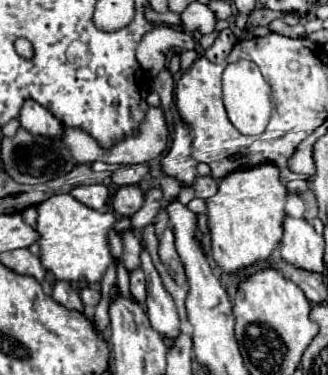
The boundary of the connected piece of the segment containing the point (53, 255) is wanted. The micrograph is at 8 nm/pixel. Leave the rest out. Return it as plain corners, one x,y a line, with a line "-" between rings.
53,195
39,207
37,231
41,235
41,263
55,275
57,281
75,285
95,285
101,281
105,269
113,261
109,249
109,231
115,225
115,213
101,213
79,203
71,195

